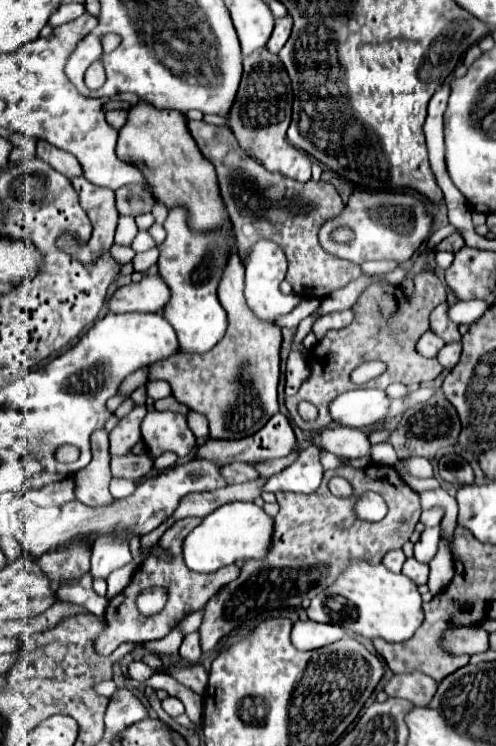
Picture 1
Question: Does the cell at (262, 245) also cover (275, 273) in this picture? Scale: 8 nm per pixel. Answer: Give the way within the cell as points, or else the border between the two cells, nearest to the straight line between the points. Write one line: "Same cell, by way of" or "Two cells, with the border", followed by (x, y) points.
Same cell, by way of (268, 273)

